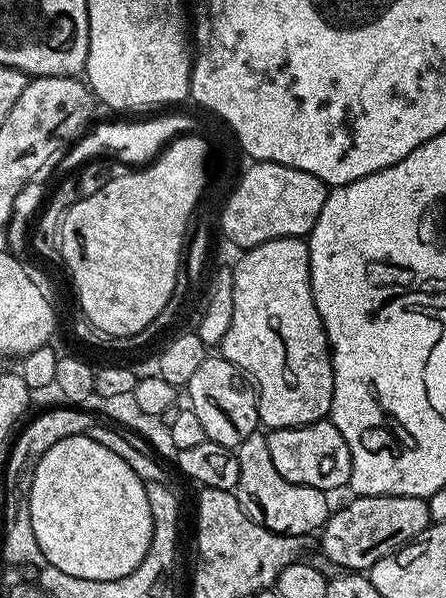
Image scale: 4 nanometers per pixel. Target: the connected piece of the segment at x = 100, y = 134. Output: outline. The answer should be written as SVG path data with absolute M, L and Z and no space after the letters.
M165 116L151 120L139 120L137 122L107 122L99 125L92 134L86 133L71 147L68 147L57 159L59 175L65 176L76 171L87 161L94 159L95 145L101 146L109 152L119 152L123 161L129 166L139 166L152 161L163 147L166 147L176 136L194 131L195 122L189 116Z

